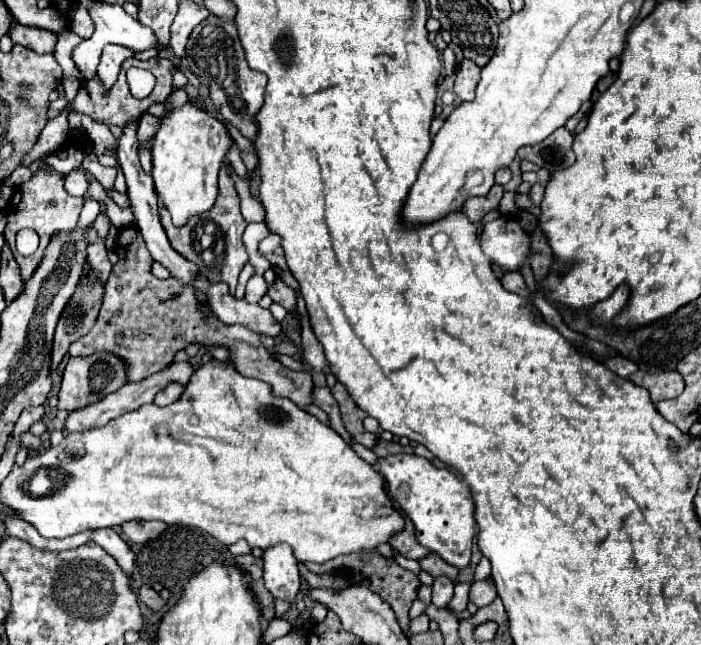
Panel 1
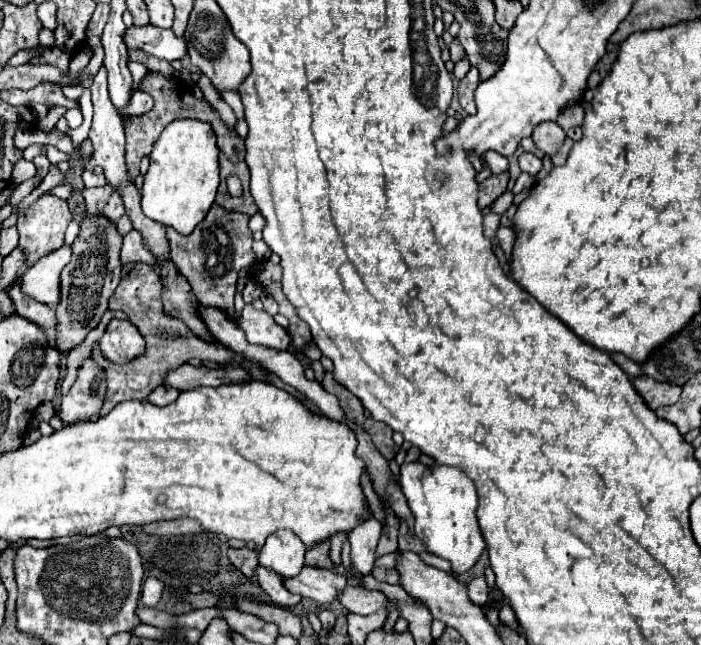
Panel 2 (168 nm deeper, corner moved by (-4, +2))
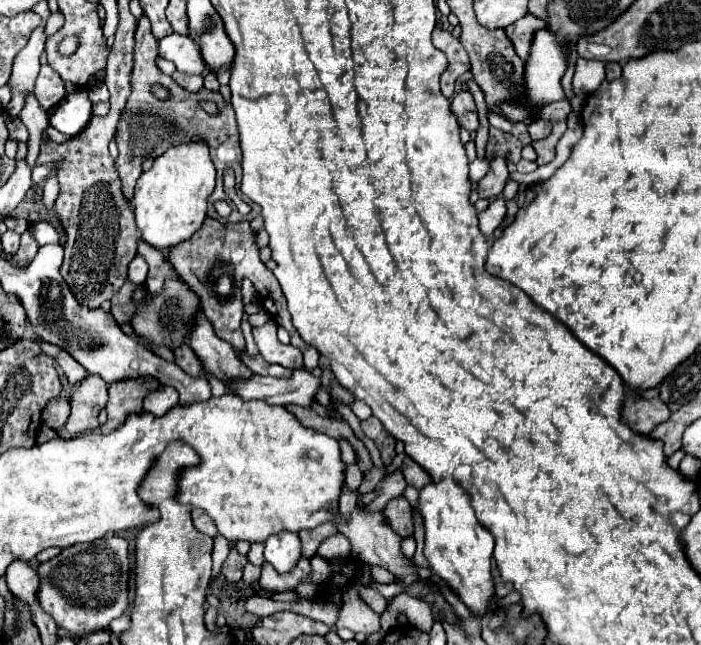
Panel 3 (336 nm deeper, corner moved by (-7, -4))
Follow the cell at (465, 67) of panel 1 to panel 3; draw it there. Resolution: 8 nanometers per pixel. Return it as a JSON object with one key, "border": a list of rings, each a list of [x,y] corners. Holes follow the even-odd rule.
{"border":[[[459,92],[459,94],[453,96],[451,112],[457,116],[461,128],[465,128],[469,132],[475,132],[479,128],[477,106],[475,106],[475,100],[473,100],[473,96],[469,92]]]}

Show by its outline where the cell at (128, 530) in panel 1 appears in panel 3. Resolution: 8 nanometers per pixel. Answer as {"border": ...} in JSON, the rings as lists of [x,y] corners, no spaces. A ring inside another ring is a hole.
{"border":[[[193,508],[191,514],[193,514],[193,524],[195,524],[195,528],[199,528],[199,532],[203,532],[203,534],[207,534],[207,536],[211,536],[211,538],[217,536],[217,528],[215,528],[213,520],[205,514],[205,510]]]}

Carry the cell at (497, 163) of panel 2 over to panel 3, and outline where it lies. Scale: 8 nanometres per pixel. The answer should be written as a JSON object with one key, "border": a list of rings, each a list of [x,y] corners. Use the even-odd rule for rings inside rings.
{"border":[[[485,158],[485,160],[473,160],[471,164],[469,164],[469,180],[471,182],[479,182],[485,174],[487,174],[487,170],[489,170],[489,160]]]}

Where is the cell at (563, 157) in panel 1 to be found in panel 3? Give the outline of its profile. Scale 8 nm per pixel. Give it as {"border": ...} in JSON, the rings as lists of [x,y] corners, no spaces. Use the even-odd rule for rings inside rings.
{"border":[[[543,118],[533,120],[533,122],[529,124],[529,134],[531,134],[533,140],[547,138],[547,136],[551,134],[551,122],[549,122],[549,120],[543,120]]]}

